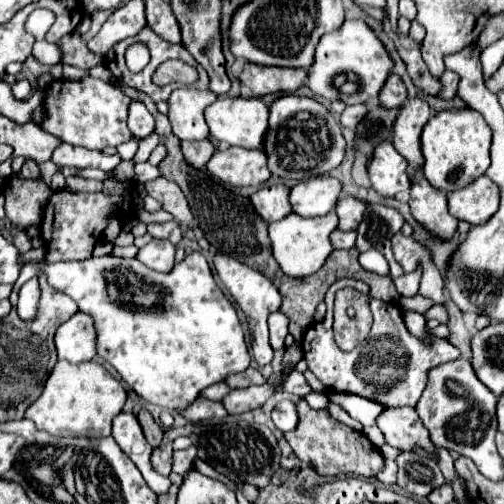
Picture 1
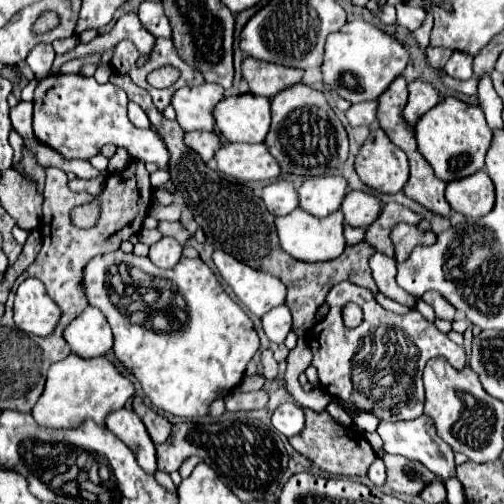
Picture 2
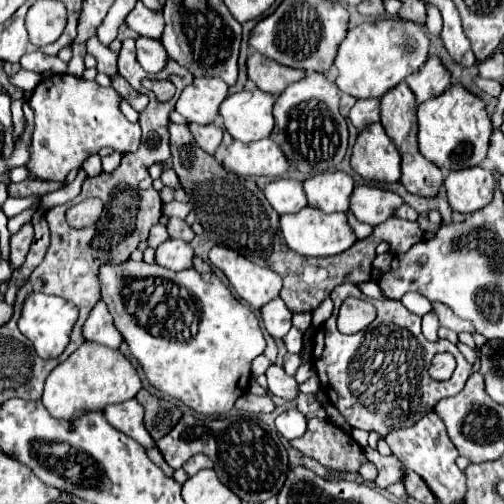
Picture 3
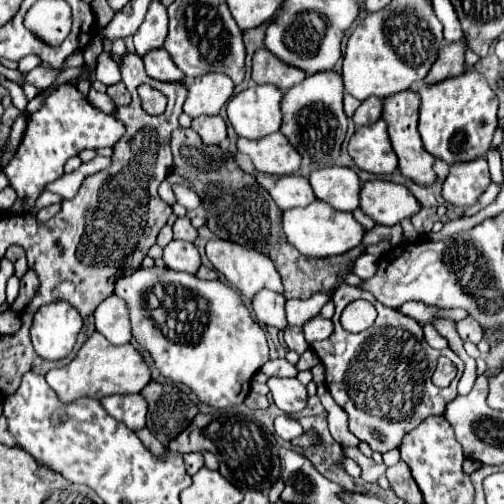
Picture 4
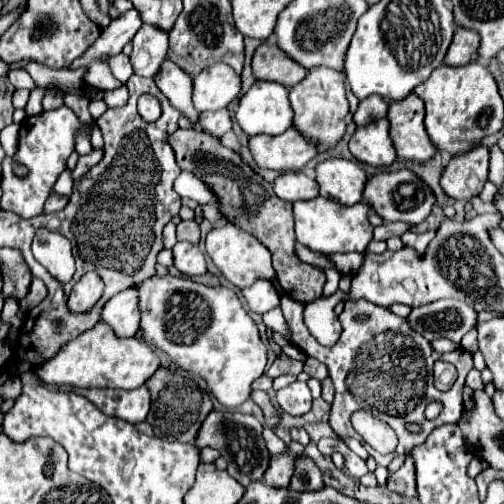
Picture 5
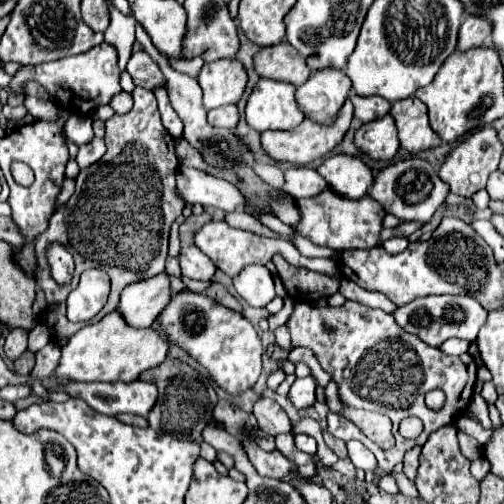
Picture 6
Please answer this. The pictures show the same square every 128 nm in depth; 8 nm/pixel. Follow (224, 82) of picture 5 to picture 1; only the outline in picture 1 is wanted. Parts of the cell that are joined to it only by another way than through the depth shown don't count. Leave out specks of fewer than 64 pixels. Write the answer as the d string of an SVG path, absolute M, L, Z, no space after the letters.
M178 88L168 98L168 120L178 140L204 140L208 138L208 126L204 120L204 108L218 96L212 90Z

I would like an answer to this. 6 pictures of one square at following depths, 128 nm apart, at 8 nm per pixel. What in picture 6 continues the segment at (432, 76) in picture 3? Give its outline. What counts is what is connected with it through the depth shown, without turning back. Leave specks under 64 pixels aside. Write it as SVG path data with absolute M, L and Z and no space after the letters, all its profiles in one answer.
M466 16L466 20L460 26L458 32L458 52L466 52L470 48L488 48L490 46L490 28L486 20L480 20L478 16Z

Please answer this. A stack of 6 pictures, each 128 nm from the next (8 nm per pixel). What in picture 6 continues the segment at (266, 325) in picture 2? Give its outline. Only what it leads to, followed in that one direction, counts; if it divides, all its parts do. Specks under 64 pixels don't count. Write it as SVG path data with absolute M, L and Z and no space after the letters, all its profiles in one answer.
M266 266L244 268L244 272L234 280L234 288L254 308L264 308L276 296L272 274Z

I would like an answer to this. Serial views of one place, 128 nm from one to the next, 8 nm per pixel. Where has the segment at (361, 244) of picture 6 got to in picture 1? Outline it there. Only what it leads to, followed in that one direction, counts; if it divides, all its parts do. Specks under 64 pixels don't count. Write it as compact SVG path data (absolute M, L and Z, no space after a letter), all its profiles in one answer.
M328 212L326 216L318 216L318 218L300 218L296 214L288 214L280 222L272 222L268 226L268 236L272 240L272 254L280 264L282 272L290 278L304 278L314 274L334 250L328 240L334 228L336 228L334 212Z

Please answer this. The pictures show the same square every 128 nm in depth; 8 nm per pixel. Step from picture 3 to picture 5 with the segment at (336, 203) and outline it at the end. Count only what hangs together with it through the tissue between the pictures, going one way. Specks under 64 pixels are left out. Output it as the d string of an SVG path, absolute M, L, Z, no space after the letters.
M332 158L316 166L316 182L320 196L332 198L342 206L354 206L362 200L366 174L356 162Z

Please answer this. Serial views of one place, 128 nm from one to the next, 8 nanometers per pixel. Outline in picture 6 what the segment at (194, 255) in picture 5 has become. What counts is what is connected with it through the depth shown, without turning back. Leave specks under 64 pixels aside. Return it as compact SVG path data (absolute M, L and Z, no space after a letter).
M184 246L180 250L180 266L184 276L194 280L204 280L204 282L210 282L216 272L212 260L206 254L202 254L202 250L196 246Z

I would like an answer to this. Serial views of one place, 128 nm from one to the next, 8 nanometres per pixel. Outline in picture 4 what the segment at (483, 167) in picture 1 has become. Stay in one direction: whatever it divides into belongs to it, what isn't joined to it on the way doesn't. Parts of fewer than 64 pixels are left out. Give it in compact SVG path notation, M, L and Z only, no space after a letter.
M464 72L456 78L442 80L440 84L420 86L418 92L422 96L418 132L424 148L434 158L444 160L446 164L460 164L486 156L492 146L492 134L498 126L498 100L482 74Z

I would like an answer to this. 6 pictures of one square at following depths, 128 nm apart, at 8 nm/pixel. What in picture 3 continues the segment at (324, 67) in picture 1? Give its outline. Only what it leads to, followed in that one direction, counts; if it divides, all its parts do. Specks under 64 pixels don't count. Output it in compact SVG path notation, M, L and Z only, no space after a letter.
M408 20L408 22L364 22L348 30L346 38L338 46L338 54L334 58L336 68L336 86L340 92L350 94L354 98L382 98L390 88L402 82L408 74L416 72L428 52L430 40L422 32L422 26Z

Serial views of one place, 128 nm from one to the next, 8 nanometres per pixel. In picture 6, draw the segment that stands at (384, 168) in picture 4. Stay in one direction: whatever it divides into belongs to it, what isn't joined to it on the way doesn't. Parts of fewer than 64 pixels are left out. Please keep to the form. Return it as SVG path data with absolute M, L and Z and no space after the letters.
M386 114L384 118L378 118L376 122L368 122L362 128L358 128L354 144L372 160L392 160L400 146L392 116Z

